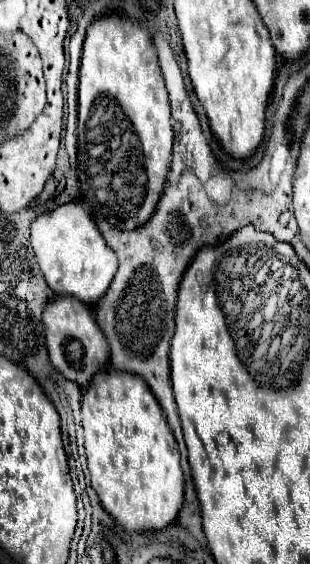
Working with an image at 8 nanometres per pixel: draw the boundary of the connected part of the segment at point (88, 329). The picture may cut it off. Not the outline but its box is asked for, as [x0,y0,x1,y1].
[43,297,109,387]

